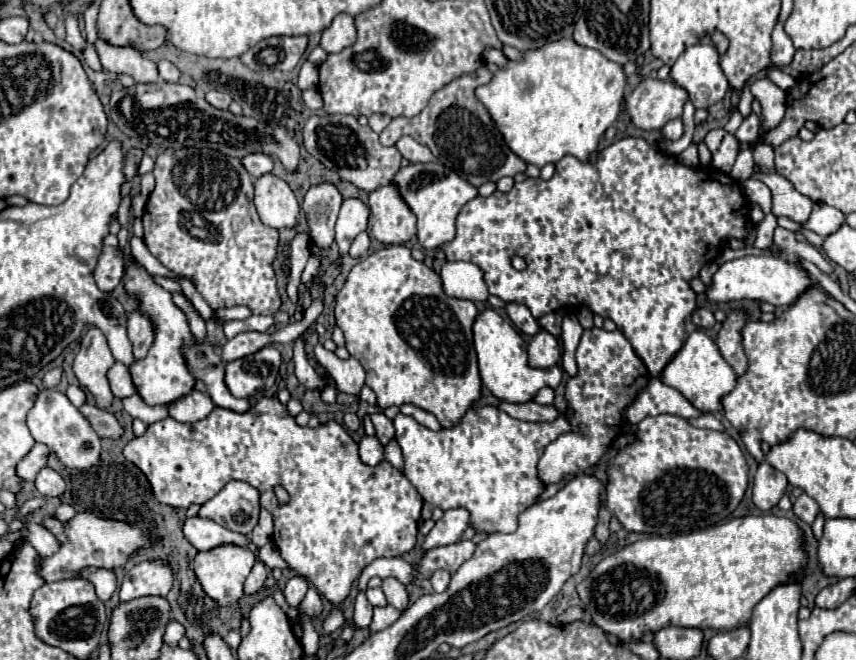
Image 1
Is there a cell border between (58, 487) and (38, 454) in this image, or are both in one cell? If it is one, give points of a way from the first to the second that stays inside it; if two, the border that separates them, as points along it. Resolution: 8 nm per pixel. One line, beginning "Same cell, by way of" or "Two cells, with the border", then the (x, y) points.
Two cells, with the border (33, 484), (34, 480), (36, 479), (37, 473), (43, 467), (47, 466)

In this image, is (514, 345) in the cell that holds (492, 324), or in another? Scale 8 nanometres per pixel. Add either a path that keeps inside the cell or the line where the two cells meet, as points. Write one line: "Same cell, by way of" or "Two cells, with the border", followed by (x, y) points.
Same cell, by way of (501, 335)

